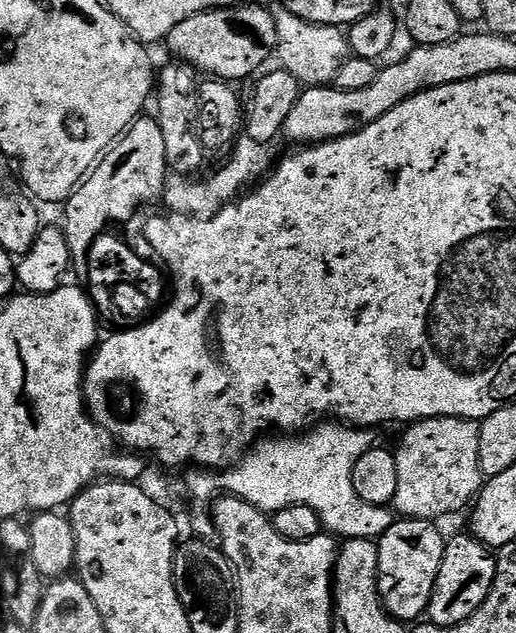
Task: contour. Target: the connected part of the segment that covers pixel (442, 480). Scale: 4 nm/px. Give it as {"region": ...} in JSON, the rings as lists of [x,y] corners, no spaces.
{"region":[[[446,416],[416,420],[404,432],[407,433],[399,448],[394,449],[397,462],[394,511],[408,520],[439,522],[442,516],[451,516],[463,507],[466,509],[485,483],[479,465],[479,424]]]}

